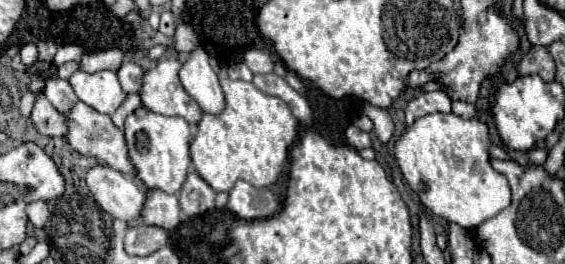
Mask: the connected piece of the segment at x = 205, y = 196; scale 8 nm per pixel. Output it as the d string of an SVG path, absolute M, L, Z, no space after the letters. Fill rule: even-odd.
M190 171L186 183L180 189L180 207L186 217L196 217L208 211L214 211L216 191L196 173Z

